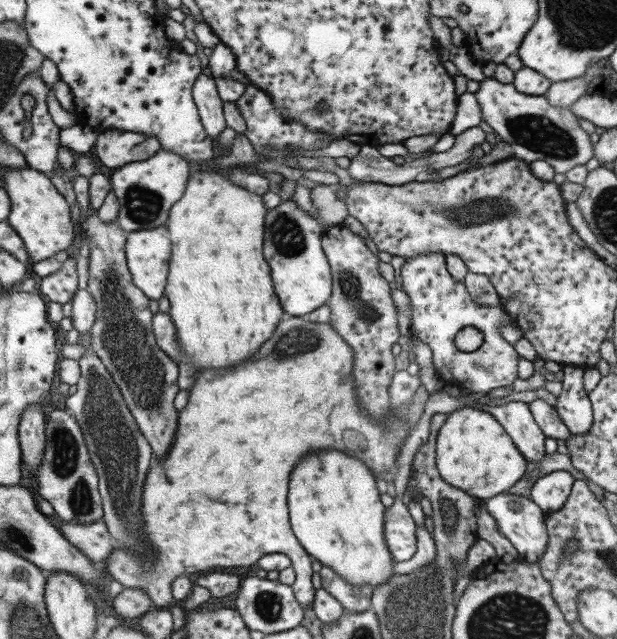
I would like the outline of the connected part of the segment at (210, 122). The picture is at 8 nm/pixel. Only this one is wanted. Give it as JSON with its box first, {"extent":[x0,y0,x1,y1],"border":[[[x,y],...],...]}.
{"extent":[191,74,227,139],"border":[[[198,74],[191,87],[191,96],[206,135],[216,139],[227,125],[223,118],[223,101],[217,94],[211,76]]]}

